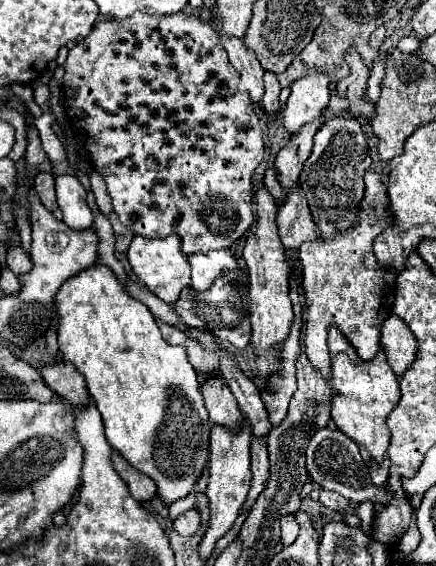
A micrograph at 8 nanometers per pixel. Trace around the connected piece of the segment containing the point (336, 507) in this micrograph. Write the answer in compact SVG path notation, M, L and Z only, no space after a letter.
M321 489L321 491L319 491L319 501L321 501L325 507L333 509L333 511L345 511L345 509L349 507L349 501L347 501L345 497L341 497L341 495L335 493L335 491L327 491L327 489Z

